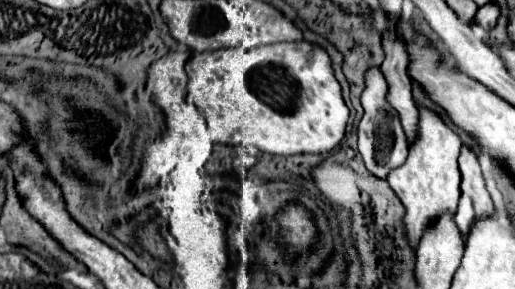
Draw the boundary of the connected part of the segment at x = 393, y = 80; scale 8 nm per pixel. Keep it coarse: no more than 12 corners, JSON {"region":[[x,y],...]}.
{"region":[[386,38],[382,74],[408,144],[418,136],[418,108],[406,74],[406,46]]}

